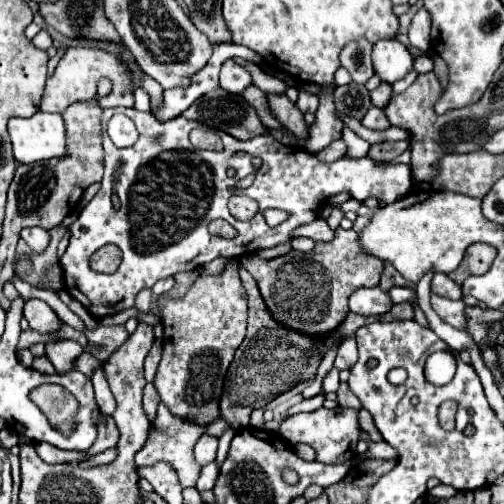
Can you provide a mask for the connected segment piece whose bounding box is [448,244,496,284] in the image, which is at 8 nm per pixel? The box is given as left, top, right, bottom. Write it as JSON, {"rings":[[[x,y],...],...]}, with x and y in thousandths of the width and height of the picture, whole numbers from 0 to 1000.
{"rings":[[[937,484],[913,520],[905,536],[897,536],[889,548],[905,556],[905,563],[917,563],[929,548],[948,548],[972,536],[976,520],[984,512],[984,492],[968,484]]]}

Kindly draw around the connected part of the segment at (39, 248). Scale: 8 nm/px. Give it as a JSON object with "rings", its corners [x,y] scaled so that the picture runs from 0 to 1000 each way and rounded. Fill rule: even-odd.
{"rings":[[[48,452],[44,472],[60,488],[63,504],[83,504],[99,484],[99,464],[91,456],[83,456],[83,452]]]}

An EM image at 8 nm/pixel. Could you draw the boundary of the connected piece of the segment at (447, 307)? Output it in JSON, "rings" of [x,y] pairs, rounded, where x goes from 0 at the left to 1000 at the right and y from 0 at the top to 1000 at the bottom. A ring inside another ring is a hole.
{"rings":[[[857,583],[853,603],[857,603],[861,619],[881,639],[889,639],[893,647],[901,647],[909,655],[925,655],[925,631],[921,631],[921,611],[925,607],[921,607],[917,595],[889,595],[889,591],[877,591],[869,583]]]}

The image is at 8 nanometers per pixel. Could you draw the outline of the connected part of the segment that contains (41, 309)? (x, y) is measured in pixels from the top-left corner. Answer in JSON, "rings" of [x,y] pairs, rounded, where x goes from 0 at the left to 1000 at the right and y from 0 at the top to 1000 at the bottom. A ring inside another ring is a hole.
{"rings":[[[60,593],[50,601],[46,629],[56,635],[60,651],[79,663],[107,663],[123,647],[113,623],[79,593]]]}

